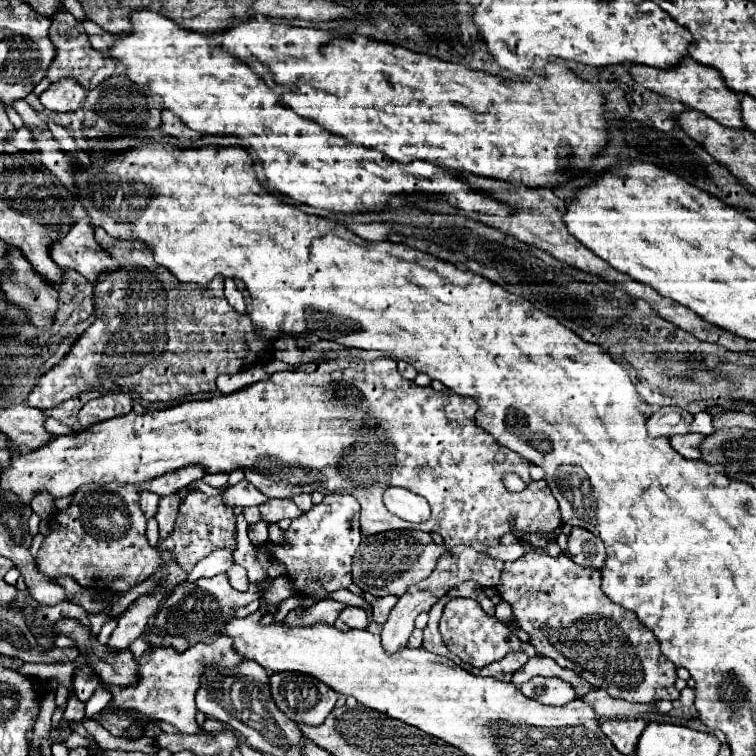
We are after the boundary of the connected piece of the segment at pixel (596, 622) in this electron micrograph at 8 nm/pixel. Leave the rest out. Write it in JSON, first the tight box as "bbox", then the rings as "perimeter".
{"bbox":[496,553,680,703],"perimeter":[[[528,553],[524,555],[522,559],[514,561],[514,563],[506,563],[504,569],[502,569],[502,575],[500,575],[500,583],[496,585],[496,591],[498,595],[502,597],[502,601],[506,601],[512,611],[514,611],[514,617],[516,617],[516,623],[532,635],[532,645],[536,647],[536,651],[544,657],[552,657],[558,665],[562,667],[568,667],[568,669],[574,669],[576,673],[580,673],[586,681],[590,681],[592,685],[598,685],[600,689],[608,691],[612,697],[618,697],[618,699],[624,699],[624,701],[630,701],[630,703],[656,703],[656,701],[678,701],[680,693],[676,691],[674,687],[674,681],[676,681],[676,667],[660,653],[660,645],[658,645],[658,639],[652,631],[648,631],[636,617],[636,613],[632,611],[626,611],[622,609],[620,605],[616,605],[614,601],[610,601],[602,589],[600,589],[600,569],[588,569],[588,567],[580,567],[576,565],[570,557],[566,557],[564,553],[560,557],[548,557],[548,555],[540,555],[540,553]]]}

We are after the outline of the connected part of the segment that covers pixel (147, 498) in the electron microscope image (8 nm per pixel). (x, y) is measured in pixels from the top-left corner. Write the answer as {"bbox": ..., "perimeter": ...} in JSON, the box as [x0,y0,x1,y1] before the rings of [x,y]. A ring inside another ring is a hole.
{"bbox":[140,491,160,519],"perimeter":[[[148,491],[140,493],[140,507],[142,507],[146,519],[150,519],[150,517],[156,515],[156,511],[158,511],[158,501],[160,501],[160,497],[158,497],[156,493],[148,493]]]}

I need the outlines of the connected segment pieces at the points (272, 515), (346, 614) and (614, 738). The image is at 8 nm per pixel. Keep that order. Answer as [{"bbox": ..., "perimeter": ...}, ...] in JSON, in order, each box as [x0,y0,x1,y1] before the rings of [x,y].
[{"bbox":[260,499,304,523],"perimeter":[[[270,499],[264,505],[260,505],[260,513],[266,523],[278,523],[280,519],[296,519],[304,511],[298,509],[298,505],[292,499]]]},{"bbox":[340,607,368,629],"perimeter":[[[346,607],[342,613],[340,613],[340,619],[348,625],[348,627],[358,627],[358,629],[364,629],[368,627],[368,613],[358,609],[358,607]]]},{"bbox":[600,719,646,755],"perimeter":[[[642,719],[604,721],[600,727],[622,755],[634,755],[636,753],[636,741],[640,739],[640,733],[644,731],[646,721],[642,721]]]}]

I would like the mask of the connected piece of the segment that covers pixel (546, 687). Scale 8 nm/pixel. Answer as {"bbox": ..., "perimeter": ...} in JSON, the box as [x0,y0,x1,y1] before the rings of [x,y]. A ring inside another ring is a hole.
{"bbox":[520,677,576,705],"perimeter":[[[534,677],[526,681],[520,691],[544,705],[566,705],[576,697],[572,685],[556,677]]]}

